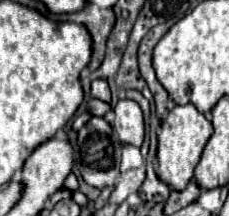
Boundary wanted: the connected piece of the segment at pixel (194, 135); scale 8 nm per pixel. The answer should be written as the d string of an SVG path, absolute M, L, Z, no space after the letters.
M193 103L187 105L177 105L173 111L169 111L167 119L161 125L159 131L159 149L157 149L156 174L163 183L167 183L175 191L183 191L187 183L193 177L193 169L201 159L203 147L213 135L213 125L207 121L203 113L195 109Z

